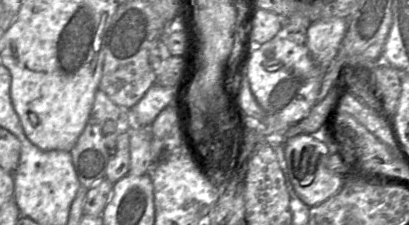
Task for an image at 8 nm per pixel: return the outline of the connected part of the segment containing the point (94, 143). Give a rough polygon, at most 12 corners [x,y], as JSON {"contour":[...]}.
{"contour":[[96,91],[70,151],[88,189],[106,177],[128,110]]}

